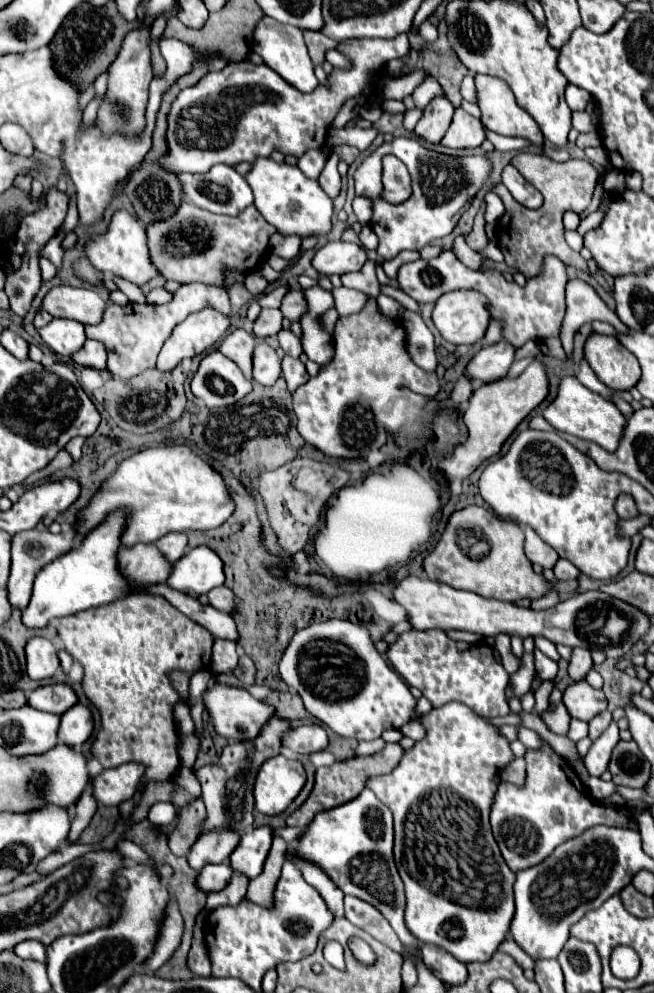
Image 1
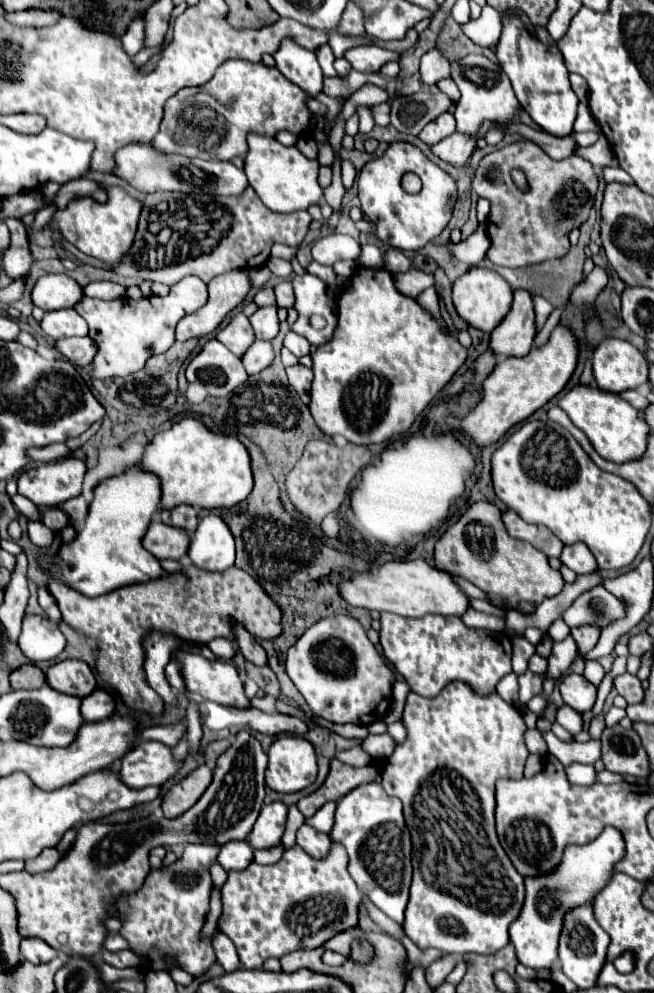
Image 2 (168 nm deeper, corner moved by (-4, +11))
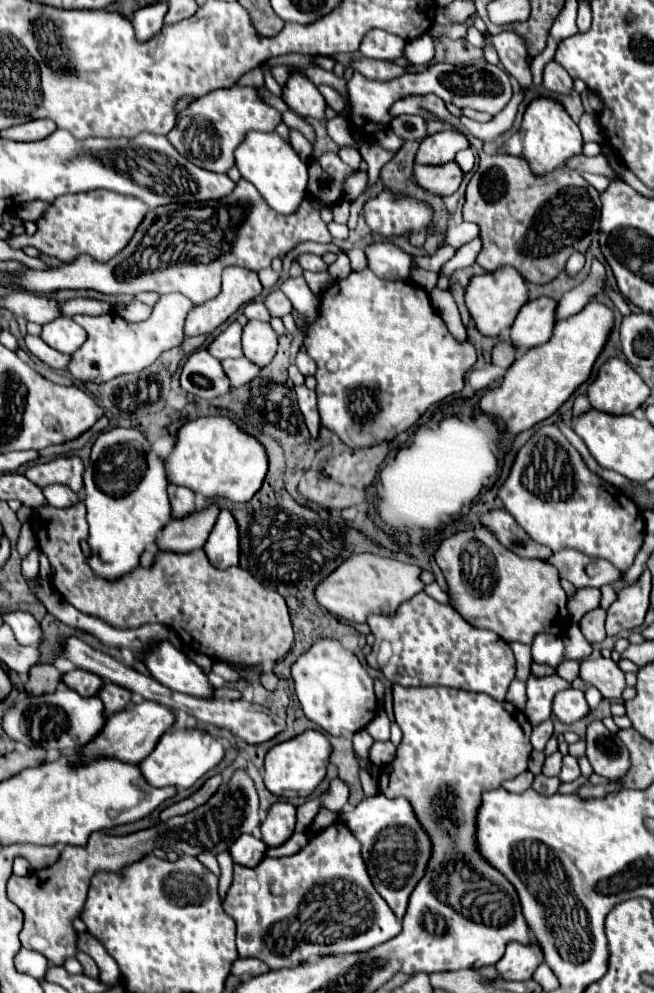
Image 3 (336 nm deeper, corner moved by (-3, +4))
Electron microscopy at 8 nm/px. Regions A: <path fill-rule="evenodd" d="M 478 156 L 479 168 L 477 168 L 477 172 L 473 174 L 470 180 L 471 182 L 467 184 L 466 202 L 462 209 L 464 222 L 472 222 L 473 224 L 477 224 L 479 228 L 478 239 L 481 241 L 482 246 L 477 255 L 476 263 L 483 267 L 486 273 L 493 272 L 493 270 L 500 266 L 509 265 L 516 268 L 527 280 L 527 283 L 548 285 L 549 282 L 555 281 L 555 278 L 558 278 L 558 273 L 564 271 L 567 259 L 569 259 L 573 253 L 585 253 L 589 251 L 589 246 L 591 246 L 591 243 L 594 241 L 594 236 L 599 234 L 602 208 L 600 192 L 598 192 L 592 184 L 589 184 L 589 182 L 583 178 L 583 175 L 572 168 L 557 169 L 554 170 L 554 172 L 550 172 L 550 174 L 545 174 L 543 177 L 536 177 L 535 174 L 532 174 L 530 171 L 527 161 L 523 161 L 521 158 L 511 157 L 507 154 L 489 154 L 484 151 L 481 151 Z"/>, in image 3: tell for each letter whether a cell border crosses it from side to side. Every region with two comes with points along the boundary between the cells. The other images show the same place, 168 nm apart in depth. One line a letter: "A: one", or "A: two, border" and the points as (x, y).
A: one

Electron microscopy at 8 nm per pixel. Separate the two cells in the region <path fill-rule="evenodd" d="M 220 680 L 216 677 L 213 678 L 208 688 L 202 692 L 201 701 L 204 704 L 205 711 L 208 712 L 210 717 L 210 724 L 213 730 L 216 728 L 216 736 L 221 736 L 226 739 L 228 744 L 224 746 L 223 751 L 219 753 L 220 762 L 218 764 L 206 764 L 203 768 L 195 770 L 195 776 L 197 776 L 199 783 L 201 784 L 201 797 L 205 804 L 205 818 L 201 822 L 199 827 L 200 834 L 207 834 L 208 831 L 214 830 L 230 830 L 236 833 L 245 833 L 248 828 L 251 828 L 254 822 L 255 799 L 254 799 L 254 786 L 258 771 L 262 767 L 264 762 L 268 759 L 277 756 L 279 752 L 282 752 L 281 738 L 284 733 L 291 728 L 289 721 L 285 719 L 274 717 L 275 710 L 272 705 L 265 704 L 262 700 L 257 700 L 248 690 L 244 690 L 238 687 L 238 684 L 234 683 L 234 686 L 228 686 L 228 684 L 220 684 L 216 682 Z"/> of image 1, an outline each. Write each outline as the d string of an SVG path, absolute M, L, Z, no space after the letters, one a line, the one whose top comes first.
M214 677L208 688L202 692L201 698L205 711L210 714L211 728L213 730L214 723L214 728L218 732L214 732L214 734L221 736L224 740L226 739L228 743L251 741L259 737L263 726L274 717L274 707L265 704L262 700L257 700L249 689L244 690L243 686L239 688L236 683L234 683L234 686L228 686L228 684L220 684L216 680L220 679Z
M272 717L266 722L259 737L251 741L228 743L219 753L218 764L206 764L195 770L201 784L201 797L205 804L205 818L199 827L200 834L208 831L230 830L236 833L245 833L254 822L255 799L254 786L258 771L264 762L282 752L281 738L290 729L289 721Z

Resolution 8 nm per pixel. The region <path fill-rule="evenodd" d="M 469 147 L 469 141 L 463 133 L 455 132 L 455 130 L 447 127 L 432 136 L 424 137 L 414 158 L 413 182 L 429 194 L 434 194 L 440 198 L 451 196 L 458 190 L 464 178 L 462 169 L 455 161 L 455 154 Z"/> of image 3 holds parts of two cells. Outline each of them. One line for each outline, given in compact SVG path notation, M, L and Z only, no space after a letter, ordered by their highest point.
M445 127L432 136L424 137L415 155L414 165L446 165L455 161L457 152L469 147L469 141L463 133Z
M456 161L440 166L417 164L413 167L413 182L429 194L445 198L455 193L462 183L464 173L459 167Z

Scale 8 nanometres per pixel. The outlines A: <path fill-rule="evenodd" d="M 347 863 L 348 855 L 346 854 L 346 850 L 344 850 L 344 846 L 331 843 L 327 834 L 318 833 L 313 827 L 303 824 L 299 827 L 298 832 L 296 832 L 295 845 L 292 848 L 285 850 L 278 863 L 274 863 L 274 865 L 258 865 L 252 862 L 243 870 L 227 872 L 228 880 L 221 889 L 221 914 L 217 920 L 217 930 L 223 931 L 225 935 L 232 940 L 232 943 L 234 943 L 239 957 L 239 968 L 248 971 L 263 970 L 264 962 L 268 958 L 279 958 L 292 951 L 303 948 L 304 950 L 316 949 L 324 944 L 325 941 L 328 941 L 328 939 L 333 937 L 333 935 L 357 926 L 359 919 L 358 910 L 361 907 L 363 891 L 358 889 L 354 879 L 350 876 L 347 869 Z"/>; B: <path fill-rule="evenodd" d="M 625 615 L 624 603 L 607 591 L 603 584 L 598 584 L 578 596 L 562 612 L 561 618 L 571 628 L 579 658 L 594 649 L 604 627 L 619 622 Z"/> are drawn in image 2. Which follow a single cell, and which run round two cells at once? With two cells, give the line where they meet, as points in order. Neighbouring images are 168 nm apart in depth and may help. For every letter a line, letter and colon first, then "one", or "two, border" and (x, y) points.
A: two, border (333, 843), (329, 852), (321, 859), (314, 859), (298, 845), (295, 845)
B: two, border (571, 628), (580, 625), (594, 625), (600, 630)

